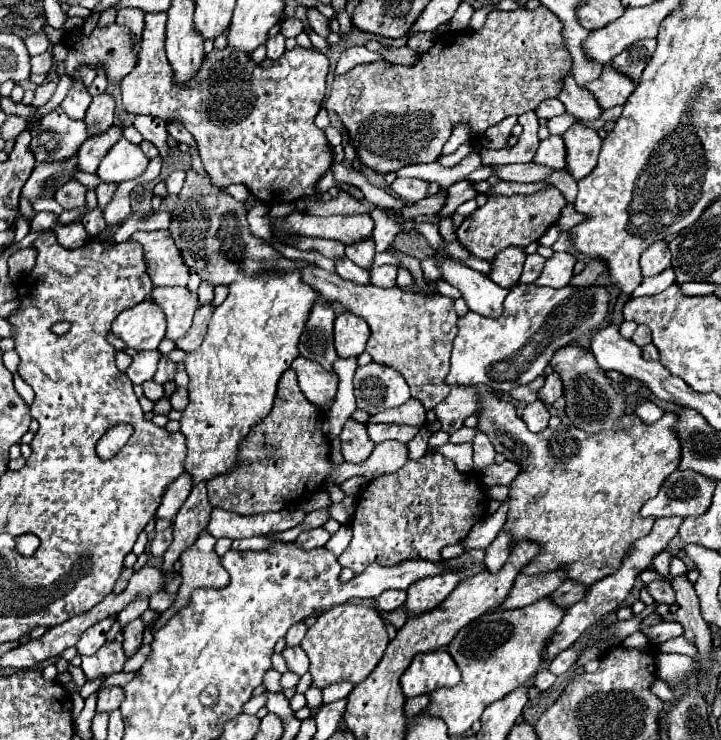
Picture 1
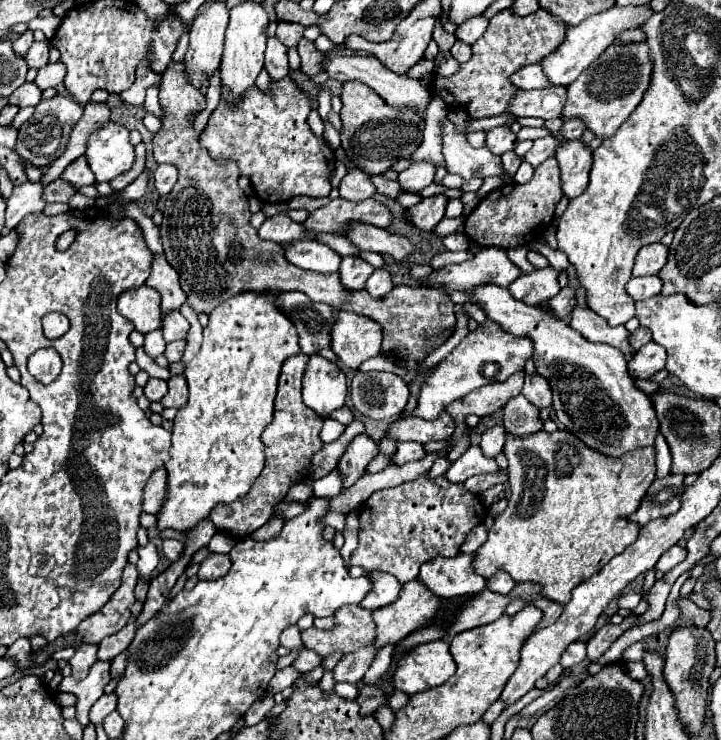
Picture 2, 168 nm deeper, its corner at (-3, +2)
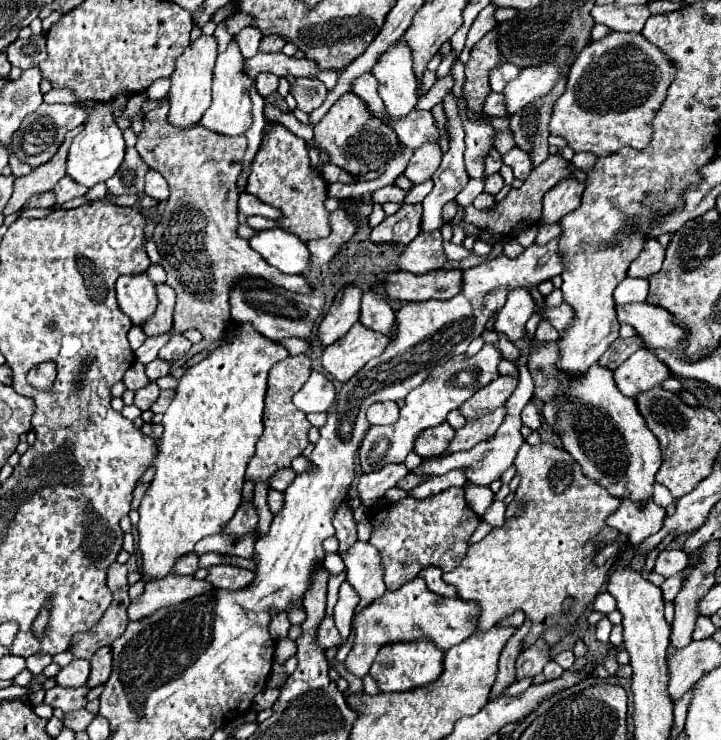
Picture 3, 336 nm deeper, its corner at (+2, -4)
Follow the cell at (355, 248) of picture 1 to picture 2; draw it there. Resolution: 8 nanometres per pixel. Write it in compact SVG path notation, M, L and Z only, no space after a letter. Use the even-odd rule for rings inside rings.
M343 257L339 267L339 279L347 291L361 291L365 289L365 281L373 271L375 267L361 257Z

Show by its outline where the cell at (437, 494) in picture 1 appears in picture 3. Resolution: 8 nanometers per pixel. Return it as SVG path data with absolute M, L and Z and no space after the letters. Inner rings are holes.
M450 487L426 499L402 499L396 503L380 503L370 509L372 537L370 543L378 549L382 559L384 583L396 591L412 581L420 569L434 565L442 571L458 567L466 555L468 541L476 531L480 517L468 507L462 487Z

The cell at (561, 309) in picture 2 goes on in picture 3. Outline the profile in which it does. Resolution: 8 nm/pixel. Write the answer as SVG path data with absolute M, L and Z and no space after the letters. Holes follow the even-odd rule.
M542 319L540 323L538 323L538 329L536 329L536 341L556 341L560 337L560 333L554 329L554 327L550 327L550 323L546 323L546 319Z

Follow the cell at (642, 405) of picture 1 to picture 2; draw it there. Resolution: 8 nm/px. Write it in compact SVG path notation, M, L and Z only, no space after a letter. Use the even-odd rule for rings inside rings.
M659 433L657 435L657 441L655 441L655 475L657 479L661 477L667 477L669 475L669 467L671 467L671 455L669 455L669 447L667 447L667 441L663 439L663 435Z

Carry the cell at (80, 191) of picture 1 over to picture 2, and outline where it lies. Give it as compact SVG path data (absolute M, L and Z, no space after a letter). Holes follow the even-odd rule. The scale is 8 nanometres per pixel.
M57 179L43 189L43 199L47 203L55 203L55 201L57 203L67 203L73 193L75 193L75 189L71 189L71 185L67 185L67 181Z

